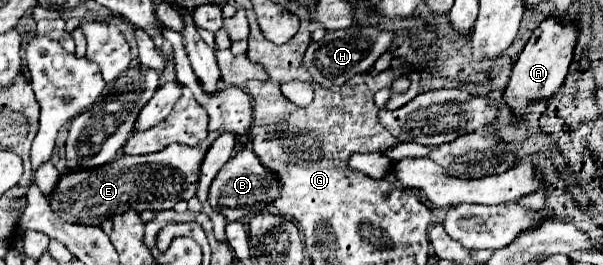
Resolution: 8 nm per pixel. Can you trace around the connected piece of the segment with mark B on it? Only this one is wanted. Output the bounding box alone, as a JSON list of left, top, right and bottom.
[210,145,280,221]

